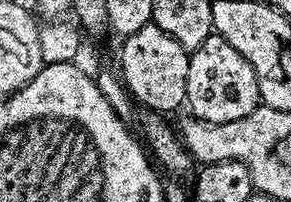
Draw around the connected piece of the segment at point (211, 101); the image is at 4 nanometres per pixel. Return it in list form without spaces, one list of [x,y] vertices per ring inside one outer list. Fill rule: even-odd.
[[[217,33],[210,34],[204,41],[204,45],[200,45],[200,49],[189,52],[189,56],[185,106],[190,107],[189,114],[193,118],[203,119],[209,124],[240,121],[240,117],[248,117],[248,113],[252,113],[255,107],[259,106],[256,73],[249,61],[240,53],[236,53],[236,49],[232,49],[232,45],[224,36]]]

